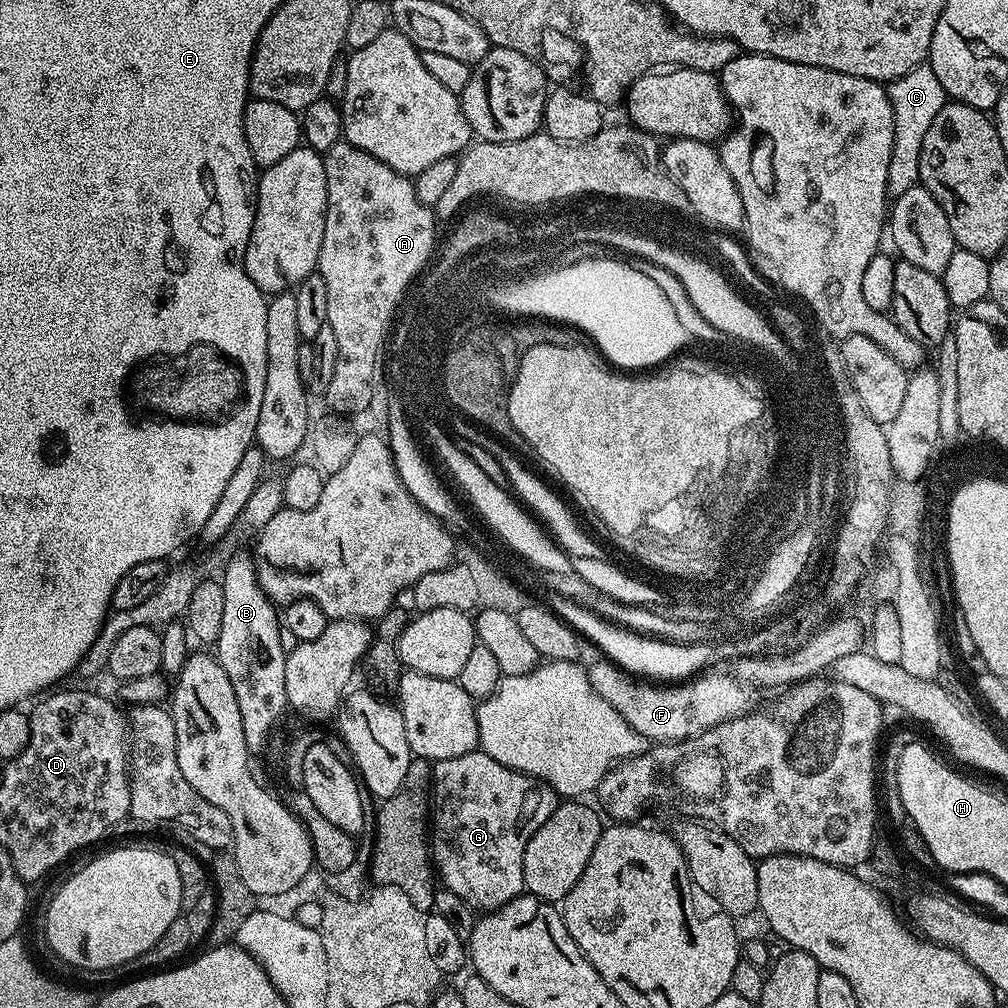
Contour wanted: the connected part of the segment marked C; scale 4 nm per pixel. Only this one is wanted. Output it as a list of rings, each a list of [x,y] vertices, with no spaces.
[[[921,66],[902,74],[902,78],[891,81],[887,89],[894,110],[894,150],[888,167],[888,194],[895,198],[920,184],[922,142],[930,131],[930,122],[934,122],[934,114],[938,114],[946,103],[946,93],[931,66]]]

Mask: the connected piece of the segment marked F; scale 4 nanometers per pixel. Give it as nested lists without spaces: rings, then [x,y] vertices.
[[[595,646],[583,649],[582,667],[592,689],[606,698],[606,702],[626,718],[629,726],[650,742],[657,740],[660,744],[673,746],[680,740],[703,737],[711,728],[712,731],[719,729],[722,722],[745,716],[754,708],[753,689],[732,674],[719,676],[716,670],[697,675],[687,682],[645,682],[619,668]]]

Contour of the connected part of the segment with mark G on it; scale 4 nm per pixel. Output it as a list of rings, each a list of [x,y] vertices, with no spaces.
[[[482,750],[432,764],[430,851],[435,875],[462,902],[487,914],[525,891],[522,854],[526,842],[554,814],[558,803],[550,785],[494,762]]]

